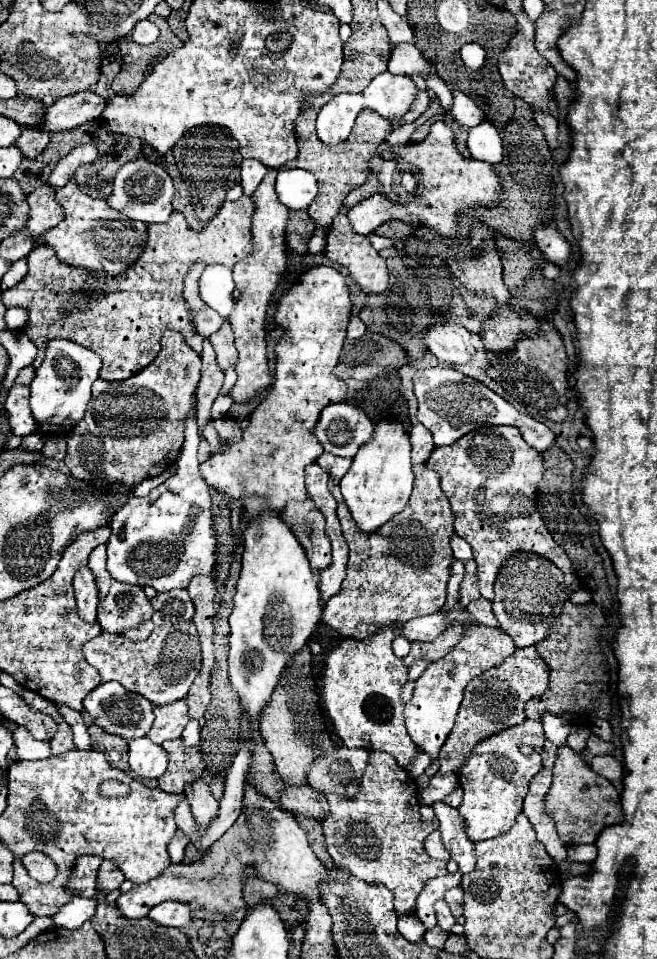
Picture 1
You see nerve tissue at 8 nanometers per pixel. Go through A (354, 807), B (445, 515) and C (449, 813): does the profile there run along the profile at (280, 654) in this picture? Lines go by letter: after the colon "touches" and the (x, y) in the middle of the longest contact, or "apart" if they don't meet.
A: apart
B: touches (321, 612)
C: apart

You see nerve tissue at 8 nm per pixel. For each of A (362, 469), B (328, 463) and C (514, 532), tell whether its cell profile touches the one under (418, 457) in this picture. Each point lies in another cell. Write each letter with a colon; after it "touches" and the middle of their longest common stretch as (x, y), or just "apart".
A: touches (411, 447)
B: apart
C: touches (429, 455)

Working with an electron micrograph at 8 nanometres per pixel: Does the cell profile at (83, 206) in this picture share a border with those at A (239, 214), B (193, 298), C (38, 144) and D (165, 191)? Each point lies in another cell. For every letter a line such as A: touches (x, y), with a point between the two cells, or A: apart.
A: touches (95, 272)
B: apart
C: apart
D: touches (124, 213)

